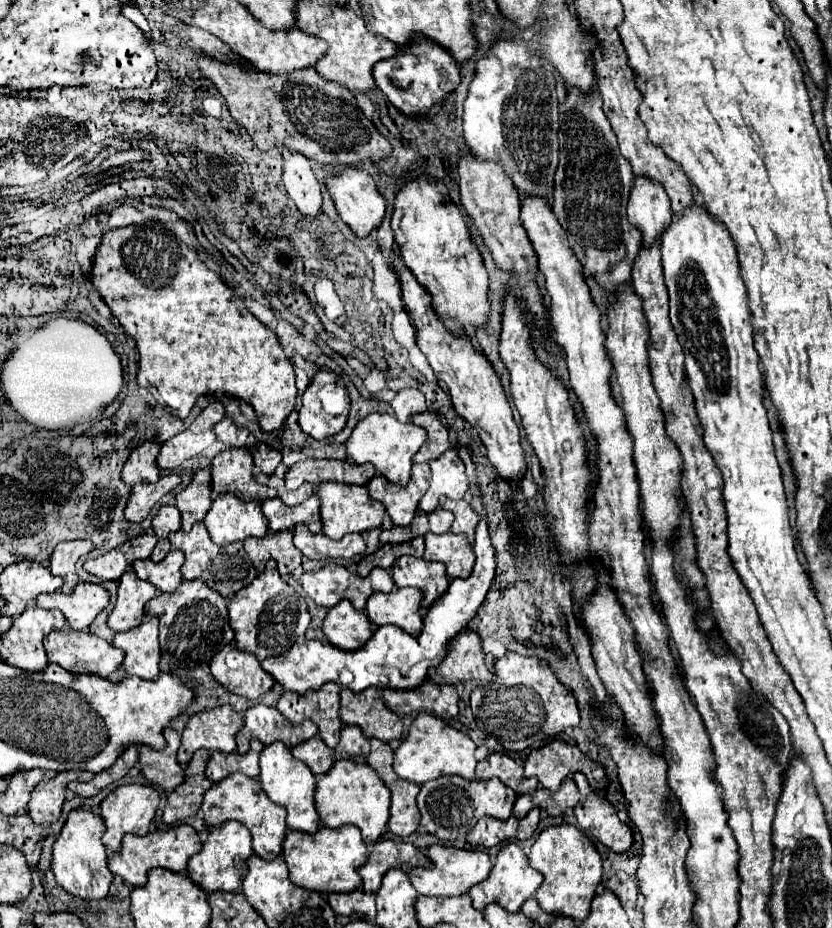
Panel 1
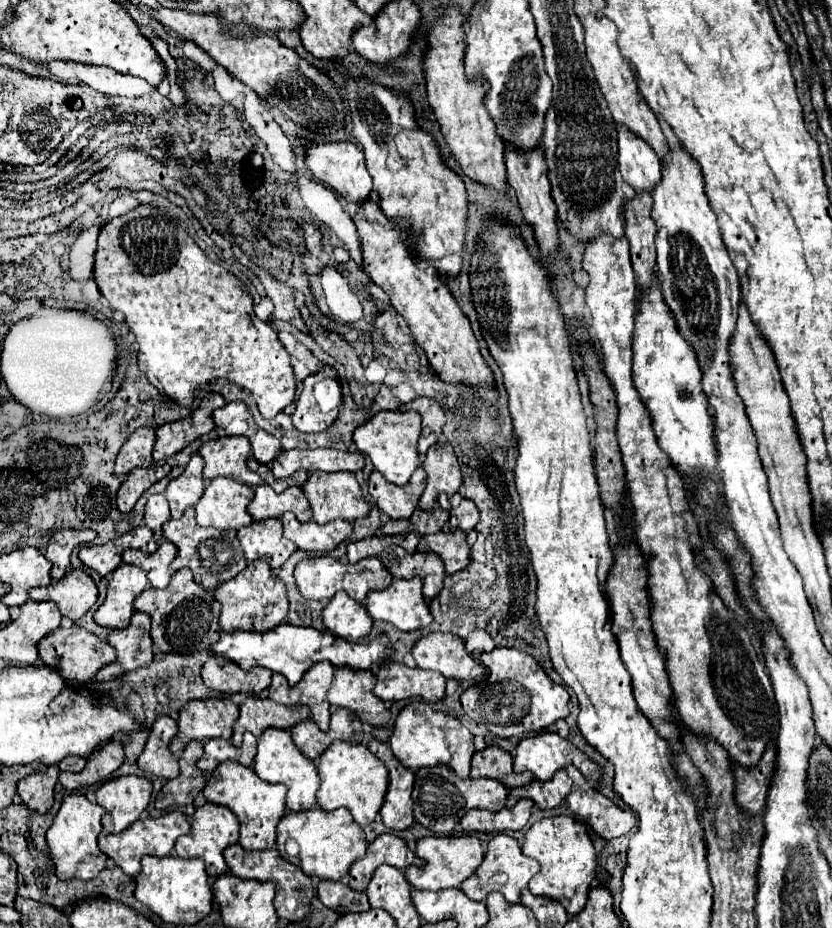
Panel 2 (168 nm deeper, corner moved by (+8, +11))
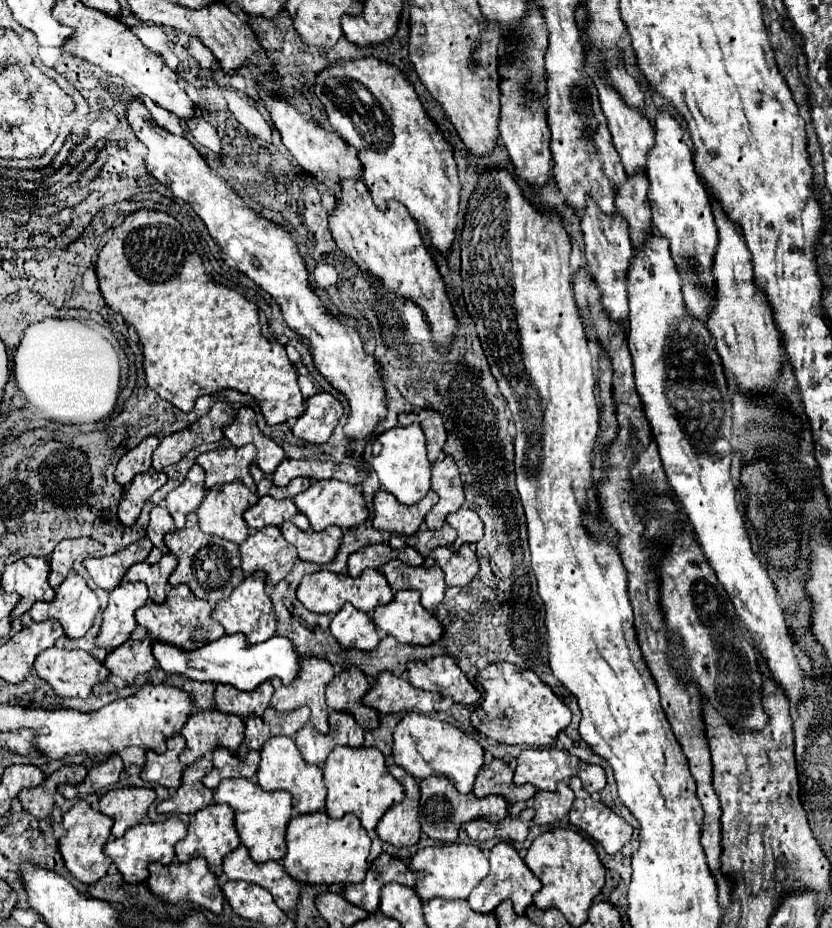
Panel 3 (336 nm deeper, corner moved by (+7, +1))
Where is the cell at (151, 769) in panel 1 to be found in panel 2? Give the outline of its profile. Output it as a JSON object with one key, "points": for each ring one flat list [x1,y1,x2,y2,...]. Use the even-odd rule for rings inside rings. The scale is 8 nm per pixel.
{"points":[[161,715,155,719,145,749,137,759,141,771,161,779,173,779,175,775,179,775,179,763,175,755,169,751,169,741,175,737,175,733,177,723,171,717]]}

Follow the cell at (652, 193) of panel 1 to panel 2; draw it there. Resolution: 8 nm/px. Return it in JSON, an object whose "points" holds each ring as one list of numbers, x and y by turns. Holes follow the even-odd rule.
{"points":[[617,127,619,139,619,167,623,179,635,189,635,193,651,193,655,183,661,181,661,161,651,147,637,135,631,135,625,127]]}

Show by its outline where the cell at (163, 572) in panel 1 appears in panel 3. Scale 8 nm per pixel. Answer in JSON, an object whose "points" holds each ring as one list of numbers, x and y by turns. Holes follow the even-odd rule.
{"points":[[168,553,158,563,150,565,148,561,136,563,128,569,128,581,142,581,150,591,150,603,162,603,166,597,166,585,170,573,176,569,176,559]]}

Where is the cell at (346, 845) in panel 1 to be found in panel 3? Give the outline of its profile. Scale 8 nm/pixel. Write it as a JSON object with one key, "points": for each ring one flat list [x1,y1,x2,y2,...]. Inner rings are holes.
{"points":[[316,811,308,815,296,815,288,823,286,831,288,853,282,859,286,871,300,883,308,885,332,885,332,883,360,883,368,871,370,837,362,829,360,819,352,813,342,819,330,819,328,813]]}

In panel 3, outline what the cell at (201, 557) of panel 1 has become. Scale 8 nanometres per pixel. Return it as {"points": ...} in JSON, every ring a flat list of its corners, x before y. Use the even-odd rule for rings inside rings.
{"points":[[188,513,184,529,168,533,164,537,164,543,170,549,170,553,178,559,178,567,170,575,168,583,172,587,182,585,182,583,188,585,196,597,208,601,210,605,218,603,220,599,230,597,230,593,236,589,236,585,240,585,240,581,244,579,244,571,240,567,238,545,232,541,226,541,222,537,202,533,198,527,196,513]]}

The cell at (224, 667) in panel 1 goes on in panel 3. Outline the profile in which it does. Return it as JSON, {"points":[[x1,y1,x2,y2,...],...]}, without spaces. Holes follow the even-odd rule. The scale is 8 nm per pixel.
{"points":[[270,681,260,685,254,693,240,693,238,689,232,689,232,685,218,685,216,687,216,709,222,713,238,715,238,717,248,717,248,715,260,717,270,705,272,695,274,695,274,689]]}

